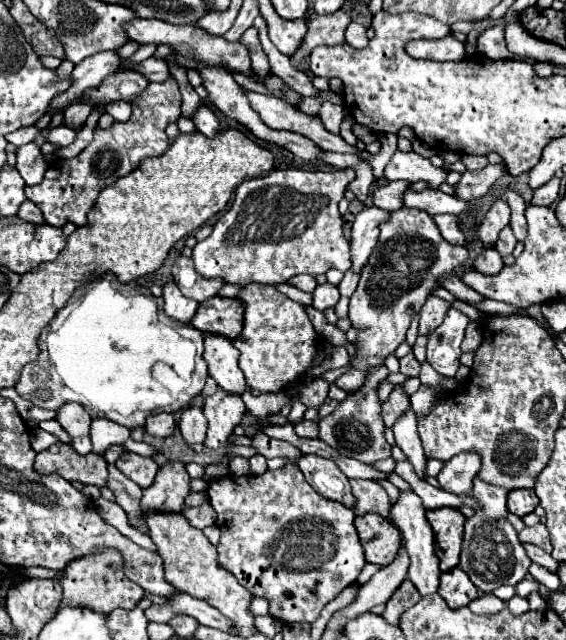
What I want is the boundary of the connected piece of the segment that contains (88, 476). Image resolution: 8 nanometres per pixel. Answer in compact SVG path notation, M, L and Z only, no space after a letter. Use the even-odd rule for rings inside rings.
M53 445L35 457L35 469L39 473L59 473L69 481L81 481L91 485L105 485L107 463L93 453L81 457L71 445Z

